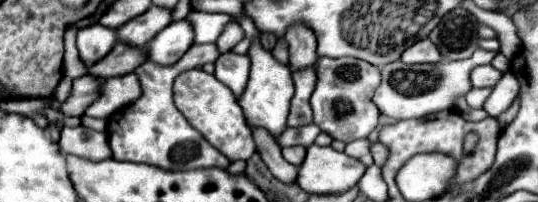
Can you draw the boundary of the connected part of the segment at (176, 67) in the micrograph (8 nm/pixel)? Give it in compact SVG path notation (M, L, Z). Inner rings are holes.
M193 44L181 60L177 60L173 66L157 66L153 62L143 62L139 68L135 68L135 74L139 76L143 94L139 100L129 104L127 108L117 110L111 118L127 118L127 120L109 120L107 122L107 134L109 134L109 146L113 150L115 160L127 160L127 162L145 162L155 164L161 168L171 170L187 170L187 168L227 168L231 160L223 156L217 148L213 148L201 132L197 132L185 116L175 108L173 102L173 82L175 78L191 68L197 68L207 62L215 62L219 56L215 44Z

